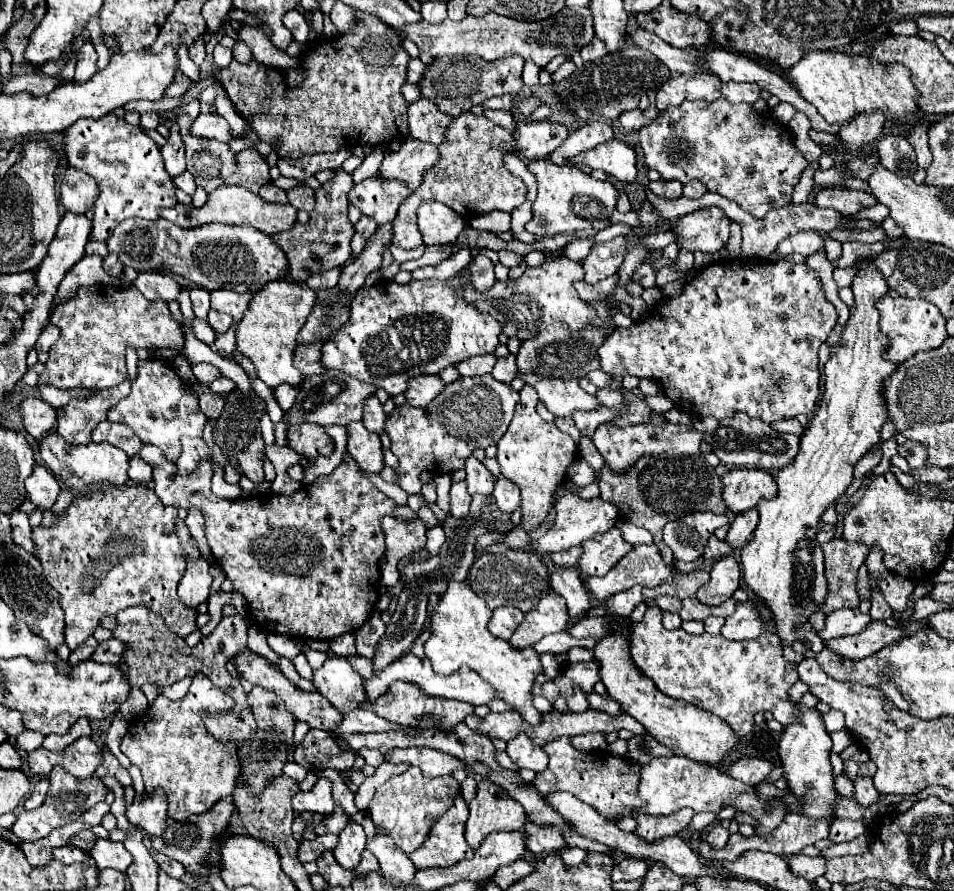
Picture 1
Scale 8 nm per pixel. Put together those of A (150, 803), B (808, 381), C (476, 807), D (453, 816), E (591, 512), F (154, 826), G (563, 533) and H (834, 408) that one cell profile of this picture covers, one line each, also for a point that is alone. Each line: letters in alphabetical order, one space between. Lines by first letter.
A F
B
C
D
E G
H

